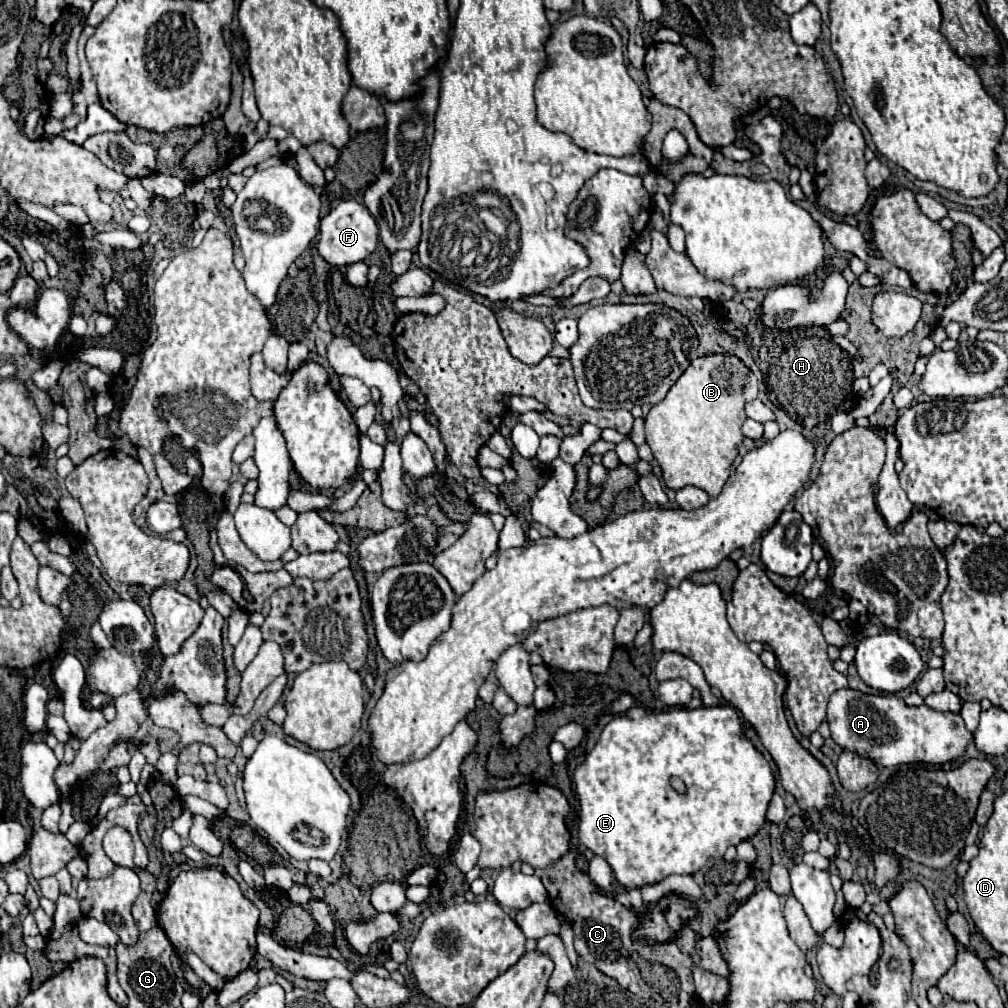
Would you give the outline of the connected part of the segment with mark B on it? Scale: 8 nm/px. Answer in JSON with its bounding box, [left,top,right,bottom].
[644,354,758,498]

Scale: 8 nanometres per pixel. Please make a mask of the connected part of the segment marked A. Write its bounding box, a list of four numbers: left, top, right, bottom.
[828,688,972,768]

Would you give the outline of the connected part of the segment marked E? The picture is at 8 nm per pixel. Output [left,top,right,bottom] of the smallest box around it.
[574,706,774,888]

